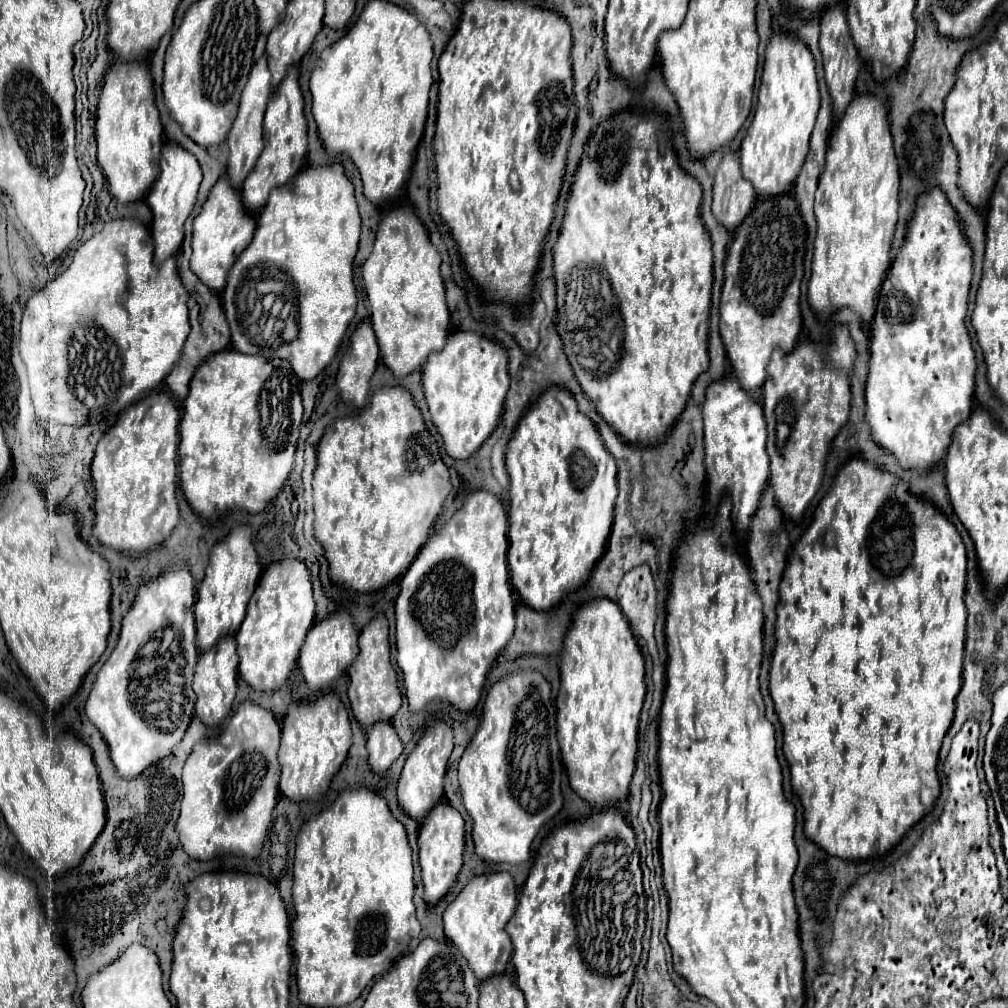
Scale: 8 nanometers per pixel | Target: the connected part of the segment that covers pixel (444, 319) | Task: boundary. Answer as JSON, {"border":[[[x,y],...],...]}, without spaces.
{"border":[[[398,204],[382,216],[374,250],[366,260],[362,274],[372,310],[370,322],[378,338],[380,354],[394,376],[406,376],[418,370],[430,352],[442,350],[446,344],[450,312],[446,306],[440,264],[440,254],[410,204]]]}

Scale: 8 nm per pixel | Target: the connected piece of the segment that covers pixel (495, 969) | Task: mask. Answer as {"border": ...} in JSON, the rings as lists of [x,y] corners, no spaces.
{"border":[[[496,872],[472,876],[468,884],[460,890],[460,894],[444,910],[442,920],[446,938],[458,950],[462,950],[462,956],[470,962],[470,968],[474,970],[474,974],[478,974],[480,982],[494,974],[502,974],[510,960],[512,942],[506,932],[506,922],[512,918],[516,902],[518,898],[514,878],[508,872]]]}

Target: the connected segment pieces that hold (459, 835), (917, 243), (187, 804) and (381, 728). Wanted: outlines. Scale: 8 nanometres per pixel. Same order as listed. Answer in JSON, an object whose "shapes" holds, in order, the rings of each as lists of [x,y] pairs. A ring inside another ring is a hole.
{"shapes":[[[[448,802],[436,804],[422,820],[422,828],[418,834],[418,848],[420,848],[418,862],[422,868],[422,882],[424,882],[424,900],[428,904],[436,904],[450,890],[462,868],[462,852],[464,852],[462,814],[456,808],[452,808]]],[[[942,190],[922,192],[908,222],[904,244],[894,258],[876,300],[870,326],[870,372],[866,382],[866,420],[874,442],[890,450],[902,468],[928,470],[942,460],[952,432],[970,418],[976,356],[964,326],[972,282],[972,250],[958,216]]],[[[248,700],[238,704],[228,728],[220,736],[196,742],[184,764],[182,808],[176,822],[182,848],[190,858],[210,860],[226,852],[244,856],[260,854],[270,814],[278,800],[278,744],[280,726],[274,714]]],[[[376,722],[372,728],[368,728],[366,750],[368,750],[370,768],[382,774],[402,754],[402,742],[396,736],[390,722]]]]}

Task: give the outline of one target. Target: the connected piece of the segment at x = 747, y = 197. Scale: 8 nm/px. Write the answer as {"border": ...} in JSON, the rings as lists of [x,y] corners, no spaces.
{"border":[[[728,152],[718,164],[714,176],[714,202],[712,214],[726,226],[734,230],[742,218],[750,212],[756,200],[756,192],[750,182],[744,180],[740,170],[740,158],[736,152]]]}

